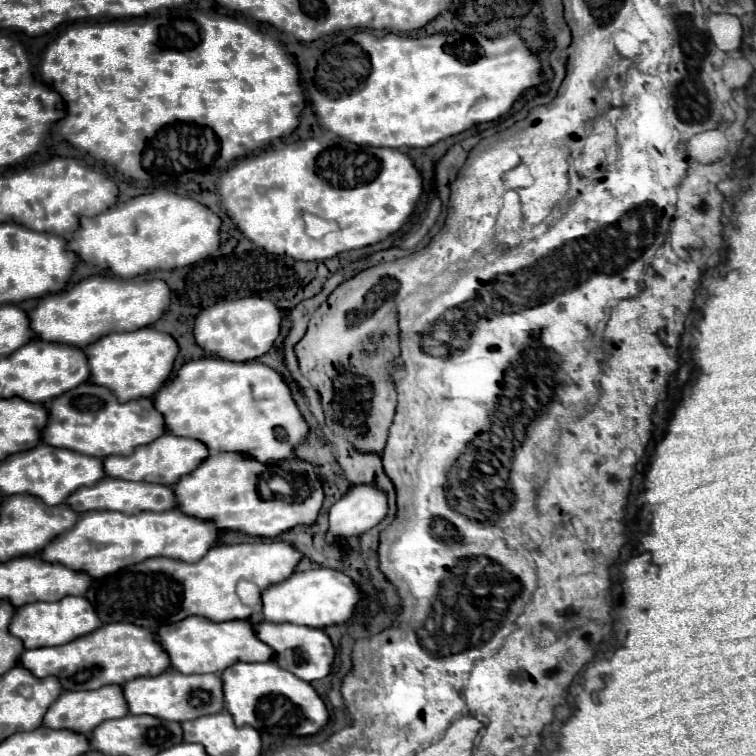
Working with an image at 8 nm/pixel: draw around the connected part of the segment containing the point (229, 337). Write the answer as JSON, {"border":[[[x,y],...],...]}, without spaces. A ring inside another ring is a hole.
{"border":[[[244,297],[234,301],[220,301],[204,311],[200,311],[194,319],[194,339],[200,349],[218,359],[226,361],[254,361],[262,357],[280,333],[282,311],[260,297]]]}

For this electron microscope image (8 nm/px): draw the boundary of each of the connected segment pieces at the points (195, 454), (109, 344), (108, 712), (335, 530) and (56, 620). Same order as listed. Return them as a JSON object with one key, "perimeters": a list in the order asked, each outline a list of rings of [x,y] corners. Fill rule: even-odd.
{"perimeters":[[[[170,433],[160,435],[148,445],[140,445],[134,455],[110,455],[102,459],[104,471],[112,479],[124,479],[124,481],[152,481],[158,485],[172,487],[182,475],[196,469],[204,459],[208,457],[208,449],[200,445],[200,441],[192,441],[188,437],[172,437]]],[[[144,327],[132,333],[112,333],[96,339],[88,347],[82,349],[88,367],[90,367],[90,383],[106,387],[112,391],[120,403],[140,397],[154,397],[154,393],[160,389],[160,385],[168,379],[174,359],[178,355],[176,341],[160,333],[152,327]]],[[[106,685],[104,689],[96,689],[96,691],[88,691],[88,693],[64,691],[46,711],[46,715],[42,719],[42,727],[66,729],[66,731],[74,731],[80,735],[88,735],[96,725],[100,725],[108,719],[124,717],[126,713],[128,713],[128,709],[124,709],[124,701],[120,701],[120,685]]],[[[376,485],[350,487],[348,493],[330,507],[326,543],[338,545],[348,537],[360,537],[376,527],[388,511],[386,495]]],[[[64,597],[54,603],[28,603],[20,609],[16,609],[12,621],[10,621],[10,633],[18,639],[22,639],[24,649],[38,649],[38,647],[56,647],[66,645],[74,641],[76,637],[88,635],[94,629],[98,629],[102,623],[96,617],[96,611],[84,597]]]]}

